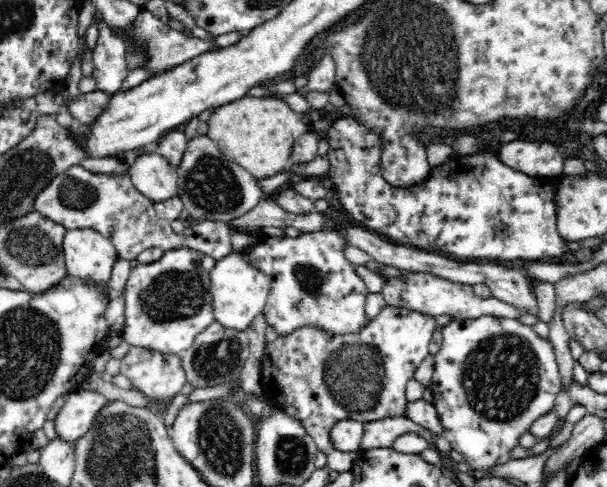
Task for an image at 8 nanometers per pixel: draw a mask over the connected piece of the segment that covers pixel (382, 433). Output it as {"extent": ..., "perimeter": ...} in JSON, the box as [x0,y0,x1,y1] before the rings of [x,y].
{"extent":[358,417,435,451],"perimeter":[[[387,417],[364,423],[363,435],[358,451],[392,447],[393,442],[403,433],[417,433],[434,447],[435,436],[429,429],[418,426],[407,417]]]}

